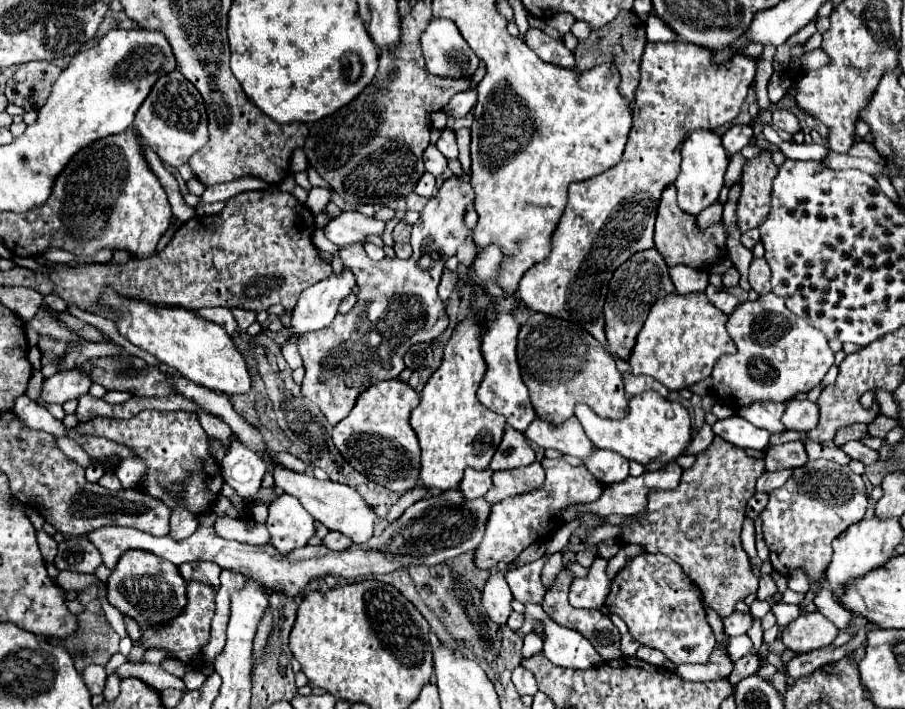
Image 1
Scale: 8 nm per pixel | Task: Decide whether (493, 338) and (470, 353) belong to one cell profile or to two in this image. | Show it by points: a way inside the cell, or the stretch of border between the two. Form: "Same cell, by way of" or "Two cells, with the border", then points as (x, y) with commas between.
Two cells, with the border (496, 313), (496, 320), (488, 324), (488, 330), (482, 337), (481, 346), (487, 371), (482, 383), (480, 383), (477, 398), (482, 405), (486, 406)

